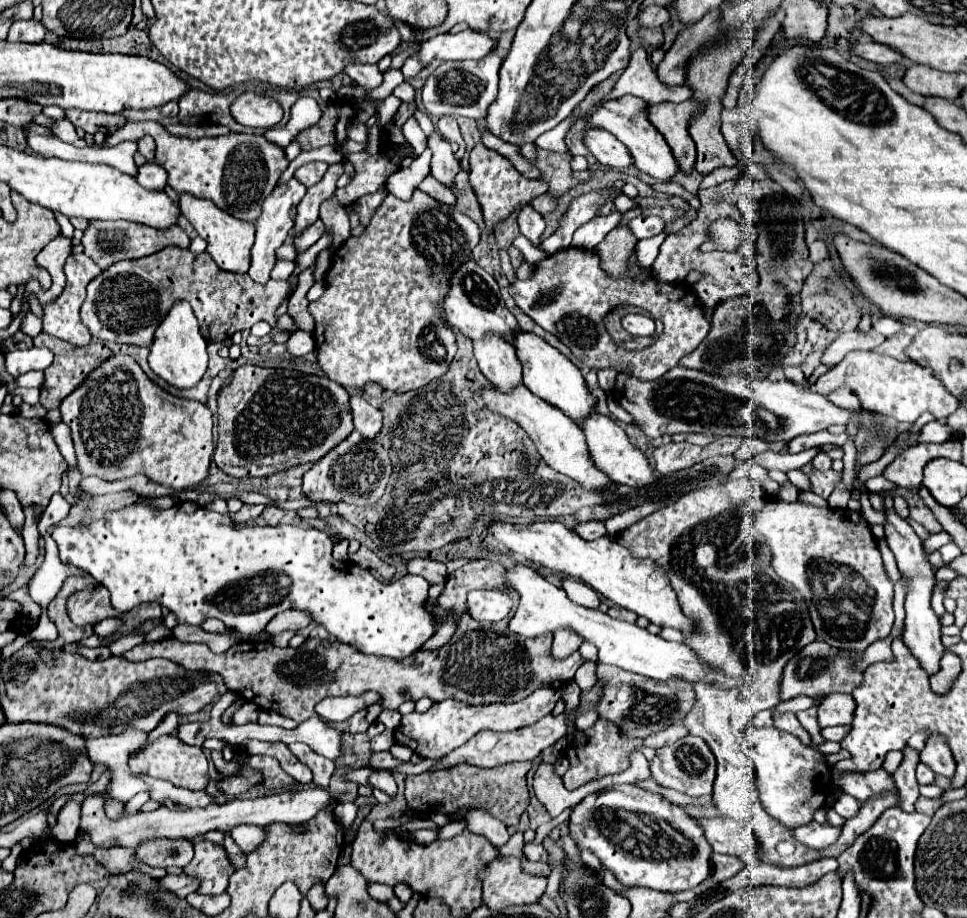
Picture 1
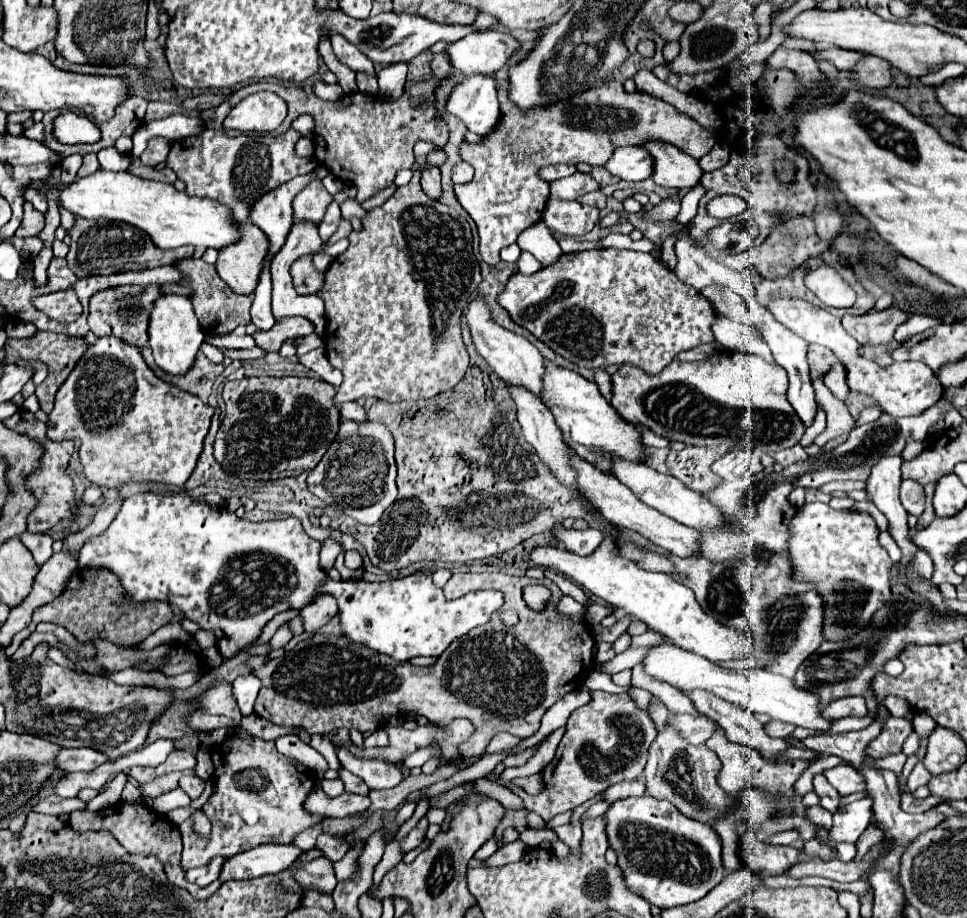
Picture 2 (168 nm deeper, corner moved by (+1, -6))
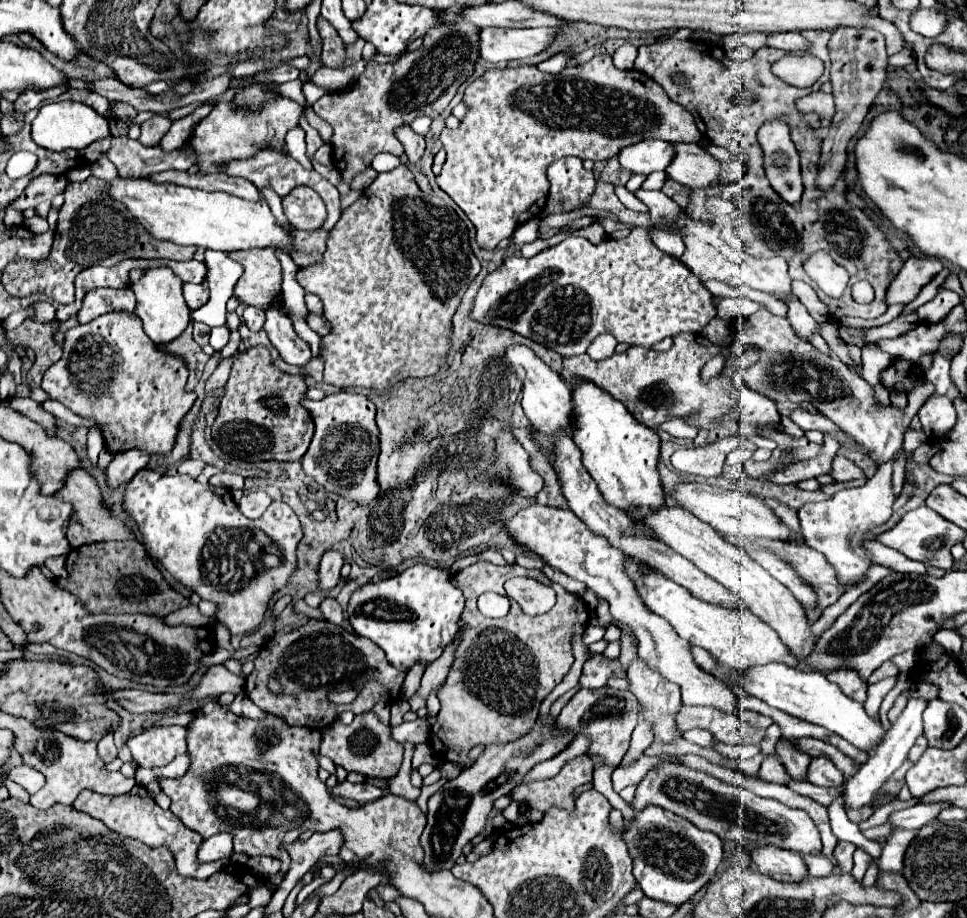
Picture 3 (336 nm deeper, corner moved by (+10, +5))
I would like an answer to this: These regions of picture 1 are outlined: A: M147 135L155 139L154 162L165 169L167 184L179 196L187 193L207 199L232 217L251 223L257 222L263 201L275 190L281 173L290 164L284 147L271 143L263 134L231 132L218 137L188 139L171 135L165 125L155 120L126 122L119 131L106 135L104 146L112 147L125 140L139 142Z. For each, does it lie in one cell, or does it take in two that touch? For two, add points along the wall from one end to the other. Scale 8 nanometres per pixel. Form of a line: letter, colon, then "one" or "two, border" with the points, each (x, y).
A: one

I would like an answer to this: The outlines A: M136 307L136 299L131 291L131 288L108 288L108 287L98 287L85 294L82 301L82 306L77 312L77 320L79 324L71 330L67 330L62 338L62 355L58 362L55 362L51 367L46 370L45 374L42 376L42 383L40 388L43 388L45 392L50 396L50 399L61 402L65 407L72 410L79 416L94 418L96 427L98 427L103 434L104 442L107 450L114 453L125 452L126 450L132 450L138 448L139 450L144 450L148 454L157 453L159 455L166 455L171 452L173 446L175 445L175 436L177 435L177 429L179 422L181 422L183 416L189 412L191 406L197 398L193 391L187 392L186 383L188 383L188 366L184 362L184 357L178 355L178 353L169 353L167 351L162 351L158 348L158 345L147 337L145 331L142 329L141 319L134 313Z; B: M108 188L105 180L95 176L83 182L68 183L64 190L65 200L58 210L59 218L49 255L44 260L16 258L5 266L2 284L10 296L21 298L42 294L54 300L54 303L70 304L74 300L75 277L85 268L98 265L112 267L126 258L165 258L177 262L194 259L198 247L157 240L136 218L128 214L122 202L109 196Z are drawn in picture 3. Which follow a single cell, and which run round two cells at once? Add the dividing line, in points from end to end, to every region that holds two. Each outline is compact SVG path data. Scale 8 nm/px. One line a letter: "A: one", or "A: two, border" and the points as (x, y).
A: two, border (133, 313), (123, 310), (109, 311), (80, 325)
B: one

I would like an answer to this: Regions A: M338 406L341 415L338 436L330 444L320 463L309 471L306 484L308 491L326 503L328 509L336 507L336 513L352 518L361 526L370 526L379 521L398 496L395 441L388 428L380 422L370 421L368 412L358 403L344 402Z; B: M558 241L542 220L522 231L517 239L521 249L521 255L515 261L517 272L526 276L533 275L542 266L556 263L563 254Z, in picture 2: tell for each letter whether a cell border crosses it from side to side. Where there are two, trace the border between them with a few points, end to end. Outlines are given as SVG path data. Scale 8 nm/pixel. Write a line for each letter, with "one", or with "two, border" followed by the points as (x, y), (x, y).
A: two, border (341, 420), (355, 421), (368, 421)
B: two, border (521, 252), (529, 252), (542, 265)

